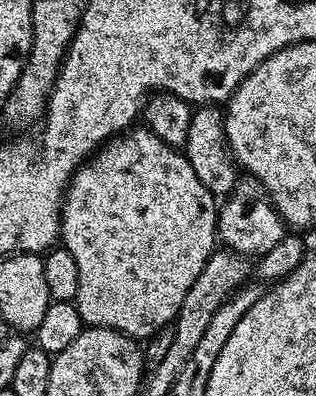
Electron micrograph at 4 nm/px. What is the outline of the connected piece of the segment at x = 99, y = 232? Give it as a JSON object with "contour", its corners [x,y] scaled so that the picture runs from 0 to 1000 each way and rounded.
{"contour":[[[418,323],[386,343],[326,361],[241,429],[234,444],[225,447],[225,457],[212,462],[187,553],[193,619],[231,644],[231,657],[244,657],[250,725],[244,727],[234,768],[250,783],[266,816],[278,826],[329,823],[348,833],[405,843],[411,854],[430,859],[475,856],[494,836],[516,826],[538,826],[563,798],[563,783],[573,778],[576,758],[585,755],[585,742],[598,737],[598,727],[623,707],[623,697],[636,694],[636,682],[649,677],[668,641],[687,631],[690,576],[693,533],[684,492],[668,490],[661,475],[649,475],[649,465],[636,465],[636,455],[623,455],[611,422],[598,417],[592,391],[579,386],[576,376],[522,364],[522,354],[497,354],[497,343],[484,343],[484,333],[462,323]]]}

